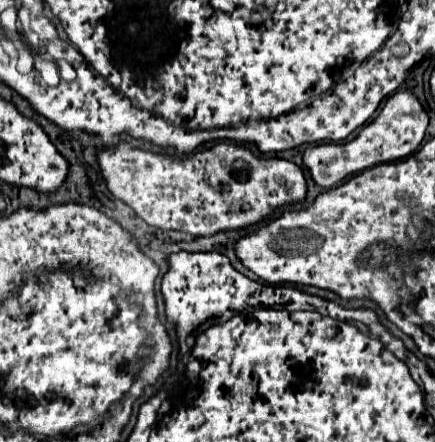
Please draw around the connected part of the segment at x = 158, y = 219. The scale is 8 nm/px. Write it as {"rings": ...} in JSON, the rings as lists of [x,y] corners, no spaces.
{"rings":[[[122,142],[114,150],[98,154],[98,164],[106,178],[110,192],[126,202],[146,224],[178,230],[192,236],[214,236],[224,230],[242,230],[260,224],[266,216],[274,214],[284,206],[296,206],[306,200],[306,178],[304,170],[290,160],[282,158],[258,158],[250,150],[234,144],[216,144],[212,150],[192,153],[186,160],[172,160],[162,154],[144,152]]]}

